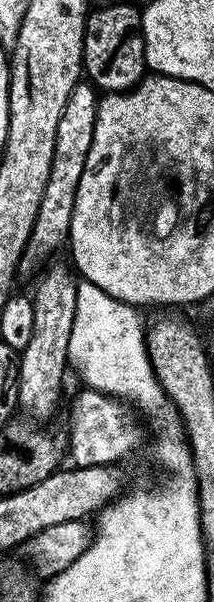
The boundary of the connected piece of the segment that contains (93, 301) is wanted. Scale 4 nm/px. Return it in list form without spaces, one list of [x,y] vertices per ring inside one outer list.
[[[83,280],[76,283],[76,308],[74,310],[74,332],[70,332],[68,360],[73,371],[84,377],[85,387],[119,398],[125,404],[136,402],[135,409],[160,410],[169,405],[162,384],[156,379],[154,368],[148,359],[146,341],[146,322],[140,319],[141,311],[135,306],[128,306],[110,297],[102,288]]]

